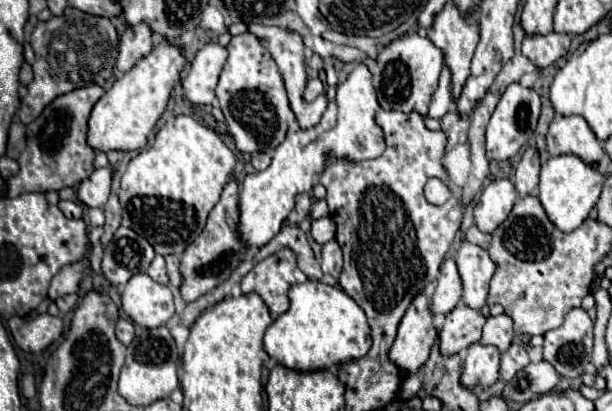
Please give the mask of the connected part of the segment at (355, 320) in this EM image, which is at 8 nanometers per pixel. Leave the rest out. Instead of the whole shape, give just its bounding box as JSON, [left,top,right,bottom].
[265,280,371,372]

